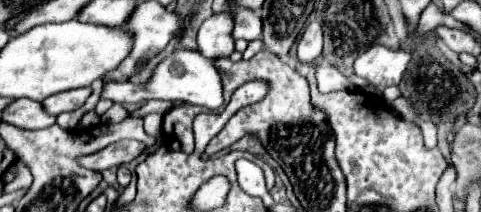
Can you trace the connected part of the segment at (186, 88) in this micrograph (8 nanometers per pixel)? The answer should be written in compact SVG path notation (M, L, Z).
M180 48L158 64L152 78L144 86L136 86L128 80L126 82L106 82L106 84L102 84L100 98L120 102L120 104L152 100L152 98L168 100L168 102L180 100L180 102L190 102L190 104L198 104L198 106L216 110L222 106L222 82L220 82L220 74L214 66L214 60L204 58L200 52Z

